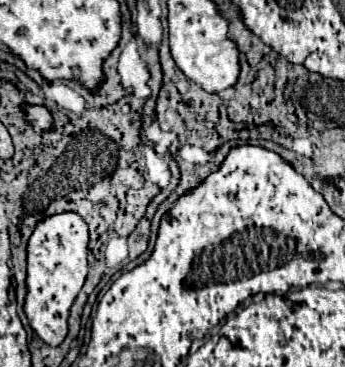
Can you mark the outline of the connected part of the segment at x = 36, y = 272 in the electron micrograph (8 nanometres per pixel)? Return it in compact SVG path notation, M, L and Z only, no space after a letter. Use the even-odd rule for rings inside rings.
M61 212L39 220L27 242L27 294L23 310L33 332L49 346L59 346L67 336L69 308L87 276L87 244L87 224L77 212Z

